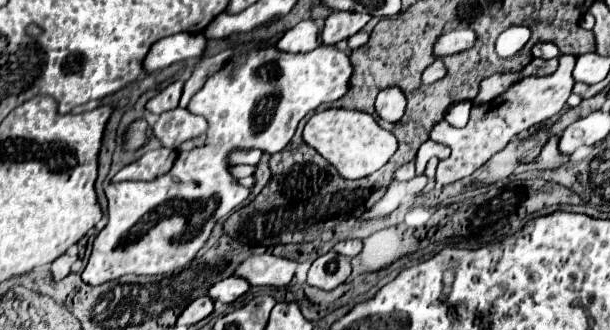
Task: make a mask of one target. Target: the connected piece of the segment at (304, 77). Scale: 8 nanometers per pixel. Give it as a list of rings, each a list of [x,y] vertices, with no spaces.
[[[251,42],[239,46],[237,52],[239,56],[229,60],[225,68],[215,76],[211,76],[203,86],[203,90],[191,98],[187,110],[191,114],[203,116],[209,128],[201,138],[187,140],[179,146],[175,166],[167,174],[151,182],[105,184],[105,194],[109,200],[109,224],[97,234],[93,242],[93,252],[81,274],[85,284],[99,286],[125,274],[135,276],[173,274],[177,268],[191,264],[197,252],[207,242],[215,224],[221,218],[229,216],[251,194],[249,188],[241,188],[239,182],[233,178],[227,156],[233,150],[251,150],[251,148],[265,150],[267,154],[277,154],[289,144],[303,116],[317,110],[317,106],[321,104],[343,98],[351,88],[349,84],[349,78],[353,74],[351,60],[345,52],[333,46],[319,46],[317,50],[311,50],[307,54],[287,54],[279,52],[275,46],[259,50]]]

